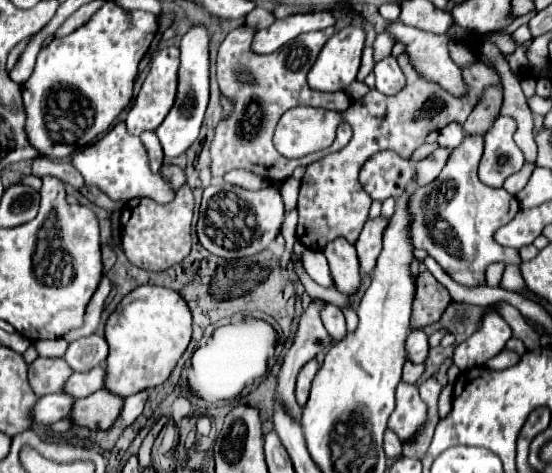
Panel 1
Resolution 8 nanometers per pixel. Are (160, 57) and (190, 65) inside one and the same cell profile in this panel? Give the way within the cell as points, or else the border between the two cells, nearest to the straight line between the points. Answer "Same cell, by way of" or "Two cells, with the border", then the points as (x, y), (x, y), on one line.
Two cells, with the border (155, 131), (163, 123), (175, 101), (178, 69), (180, 66), (180, 47)

